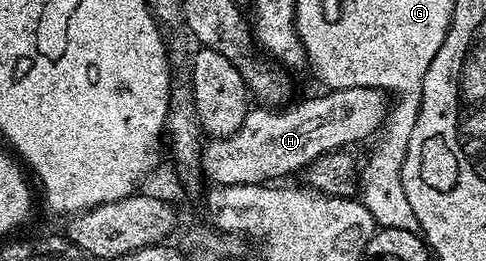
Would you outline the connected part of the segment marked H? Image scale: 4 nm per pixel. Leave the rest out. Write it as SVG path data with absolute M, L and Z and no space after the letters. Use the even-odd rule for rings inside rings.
M344 88L343 90L327 89L319 98L306 98L303 102L295 101L285 108L247 109L244 124L227 138L216 138L207 141L202 148L202 173L211 178L214 186L235 186L236 184L263 184L282 180L285 174L303 171L318 157L335 150L353 147L353 142L373 139L390 111L391 99L385 90L376 88Z

